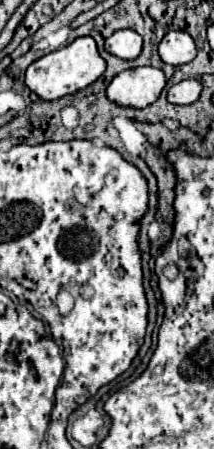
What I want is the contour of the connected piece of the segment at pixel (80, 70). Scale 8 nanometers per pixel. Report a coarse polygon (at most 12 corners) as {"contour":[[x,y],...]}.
{"contour":[[78,37],[26,69],[26,85],[54,101],[106,69],[92,37]]}

